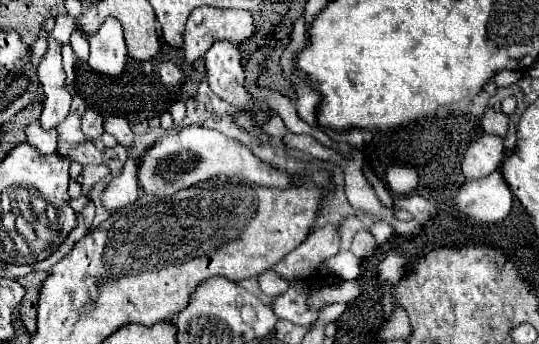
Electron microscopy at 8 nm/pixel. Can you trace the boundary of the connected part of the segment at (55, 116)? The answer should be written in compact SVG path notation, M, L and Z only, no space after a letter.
M52 38L48 42L48 52L38 66L38 76L46 94L40 122L44 128L58 128L58 124L68 116L72 96L66 88L66 72L62 68L60 46Z

